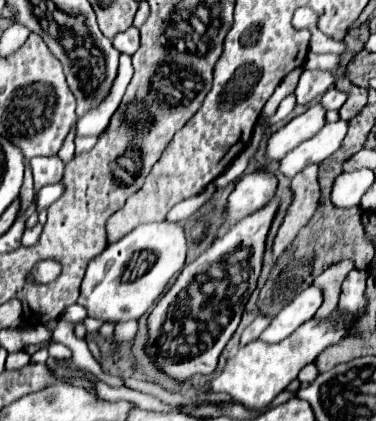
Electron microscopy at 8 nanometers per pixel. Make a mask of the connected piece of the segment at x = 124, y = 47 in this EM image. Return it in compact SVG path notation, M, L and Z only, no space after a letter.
M130 26L126 32L122 32L120 36L116 36L112 40L112 44L126 54L134 54L140 48L140 30L136 26Z

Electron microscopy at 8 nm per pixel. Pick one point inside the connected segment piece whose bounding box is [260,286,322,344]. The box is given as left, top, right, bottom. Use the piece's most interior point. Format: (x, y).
(302, 308)

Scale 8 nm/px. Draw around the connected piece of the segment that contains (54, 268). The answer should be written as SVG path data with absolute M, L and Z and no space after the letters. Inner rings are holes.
M40 262L36 264L36 268L30 272L30 280L34 282L52 282L56 276L60 274L60 266L56 262Z

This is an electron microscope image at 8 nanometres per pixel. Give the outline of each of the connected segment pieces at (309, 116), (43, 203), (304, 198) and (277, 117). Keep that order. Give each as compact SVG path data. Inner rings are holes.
M320 104L310 106L304 114L292 118L286 126L270 134L266 146L266 158L282 160L282 156L288 154L292 148L296 148L302 140L312 138L324 126L324 114L326 110Z
M46 184L38 190L38 196L36 196L36 212L42 212L46 210L54 200L58 200L62 194L62 184Z
M312 164L296 174L290 182L292 190L292 202L286 210L284 222L278 228L278 234L274 238L272 256L278 260L278 256L286 250L286 246L298 236L298 232L310 222L314 210L318 207L320 188L318 188L318 165Z
M292 92L292 94L288 94L288 96L280 102L276 114L268 120L268 124L276 124L276 122L280 122L282 118L286 118L286 116L294 110L294 106L296 106L296 96L294 96L294 92Z

